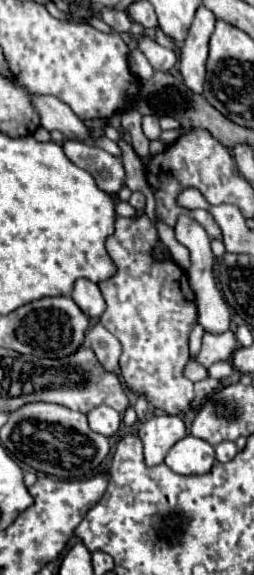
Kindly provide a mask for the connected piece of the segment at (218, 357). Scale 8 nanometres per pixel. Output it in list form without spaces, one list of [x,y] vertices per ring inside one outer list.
[[[226,331],[222,335],[204,333],[198,361],[200,361],[200,365],[204,365],[208,369],[216,361],[230,361],[230,355],[234,351],[236,351],[236,339],[234,339],[232,331]]]

